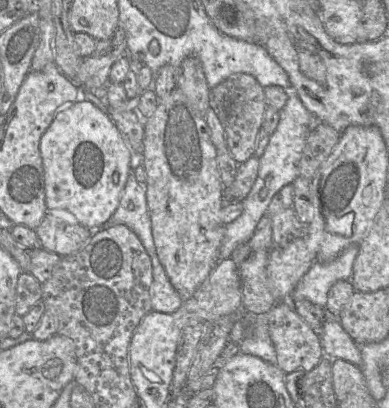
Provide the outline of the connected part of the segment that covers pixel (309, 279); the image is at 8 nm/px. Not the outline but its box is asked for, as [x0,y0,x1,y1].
[291,244,359,308]

